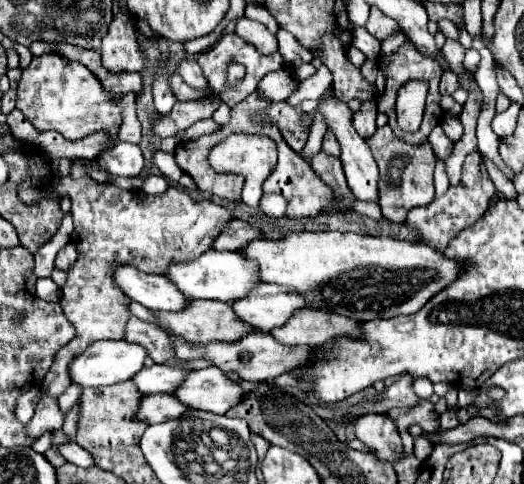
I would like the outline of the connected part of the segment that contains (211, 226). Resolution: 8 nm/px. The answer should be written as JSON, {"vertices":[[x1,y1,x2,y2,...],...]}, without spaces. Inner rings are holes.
{"vertices":[[55,178,53,194,58,198,68,196,71,200,71,212,75,220,73,244,77,246,77,262,67,270,67,282,61,288,63,312,71,318,77,334,65,344,51,364,51,370,43,378,39,392,41,396,59,398,71,384,67,376,69,360,83,352,95,340,121,340,129,310,125,308,125,294,111,278,113,264,131,264,147,274,163,274,171,260,183,262,201,256,211,248,213,238,223,230,225,222,231,220,231,212,223,206,213,204,211,200,195,202,187,190,169,186,167,192,151,196,145,192,129,192,115,186,99,184,91,178]]}

